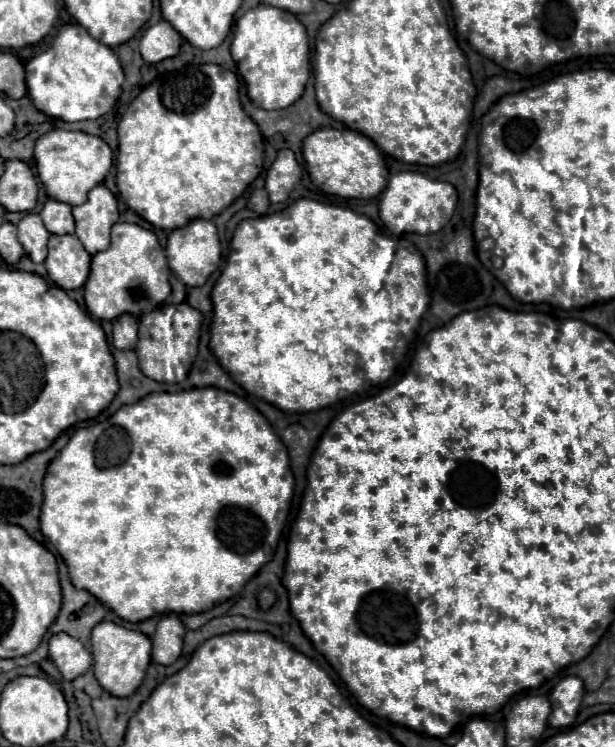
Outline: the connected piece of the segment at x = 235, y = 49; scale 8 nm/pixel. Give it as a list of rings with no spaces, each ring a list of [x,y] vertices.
[[[264,4],[248,10],[236,22],[230,52],[246,92],[256,106],[264,110],[280,110],[288,108],[302,96],[311,74],[308,62],[310,42],[306,28],[296,20],[294,14],[280,8],[268,8]]]

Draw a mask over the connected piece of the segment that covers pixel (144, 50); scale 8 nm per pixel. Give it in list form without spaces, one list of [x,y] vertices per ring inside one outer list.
[[[160,20],[158,24],[146,28],[140,38],[140,54],[148,64],[156,64],[176,56],[180,46],[182,36],[166,20]]]

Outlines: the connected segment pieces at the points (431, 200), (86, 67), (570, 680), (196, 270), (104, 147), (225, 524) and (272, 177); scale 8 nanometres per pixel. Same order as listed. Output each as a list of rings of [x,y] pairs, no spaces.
[[[398,172],[390,175],[388,184],[380,196],[380,218],[395,236],[403,234],[432,234],[448,224],[456,208],[456,188],[448,182],[430,180],[418,172]]]
[[[66,24],[56,34],[52,46],[26,63],[26,86],[34,106],[46,116],[64,122],[100,118],[110,112],[120,96],[124,72],[112,48],[88,36],[80,24]]]
[[[576,676],[562,678],[550,694],[550,704],[552,704],[552,714],[548,718],[550,726],[554,728],[572,726],[576,720],[582,696],[584,696],[584,684],[580,678]]]
[[[192,220],[188,226],[172,230],[166,244],[166,260],[170,270],[186,286],[202,286],[220,262],[220,240],[216,226],[210,220]]]
[[[52,130],[46,132],[38,138],[36,142],[36,150],[34,150],[34,158],[36,158],[36,168],[38,168],[38,176],[42,180],[42,184],[46,186],[46,192],[50,198],[66,202],[70,206],[76,204],[84,204],[88,192],[96,186],[102,184],[102,180],[106,178],[106,174],[112,168],[112,150],[110,146],[98,138],[98,136],[90,136],[86,132],[70,132],[70,130]]]
[[[192,388],[184,392],[176,392],[176,394],[154,392],[136,404],[122,406],[114,416],[110,416],[104,422],[76,430],[70,442],[50,462],[42,486],[44,486],[44,502],[42,502],[42,512],[40,512],[40,528],[42,528],[42,534],[54,544],[54,548],[64,558],[72,584],[76,588],[82,588],[94,594],[104,606],[114,610],[120,618],[128,622],[142,622],[156,614],[166,614],[166,612],[200,614],[200,612],[210,610],[218,602],[224,602],[236,596],[242,590],[242,586],[266,562],[272,560],[272,554],[278,544],[278,536],[288,516],[294,478],[290,470],[286,446],[274,434],[272,426],[258,410],[254,410],[242,398],[226,390]]]
[[[280,150],[276,160],[272,162],[272,166],[266,172],[266,190],[268,190],[268,198],[270,202],[284,202],[290,192],[294,190],[296,182],[302,176],[302,168],[294,158],[292,150]]]

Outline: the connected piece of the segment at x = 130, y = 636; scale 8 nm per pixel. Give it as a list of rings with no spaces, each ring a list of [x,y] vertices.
[[[100,622],[92,630],[92,656],[94,656],[94,674],[98,684],[112,696],[132,696],[142,684],[146,668],[150,664],[150,638],[142,632],[128,630],[114,622]]]

